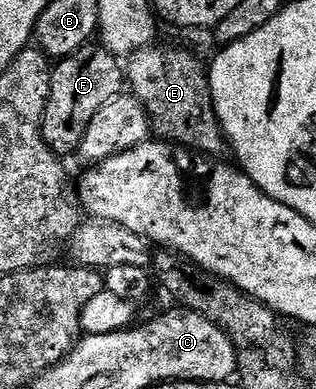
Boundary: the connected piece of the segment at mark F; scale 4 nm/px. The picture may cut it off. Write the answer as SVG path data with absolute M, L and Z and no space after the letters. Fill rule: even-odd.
M86 46L74 56L60 61L49 78L49 101L41 119L41 137L45 139L54 156L66 158L78 151L81 140L91 126L91 118L123 92L123 68L118 57L104 46Z

